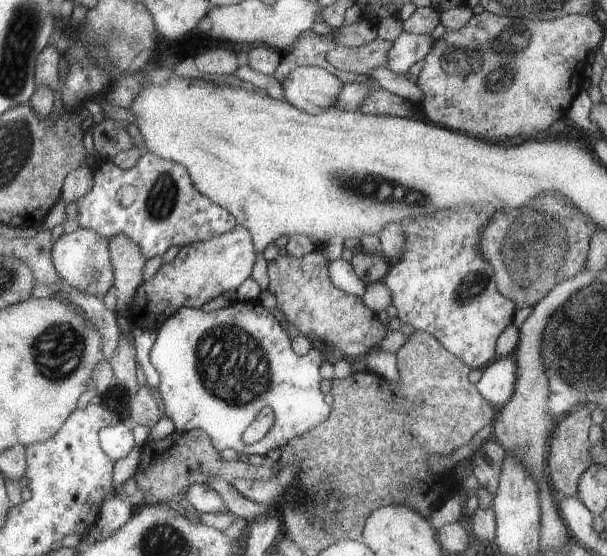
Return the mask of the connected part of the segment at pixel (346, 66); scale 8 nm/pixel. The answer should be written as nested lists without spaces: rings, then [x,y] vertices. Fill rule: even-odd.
[[[375,38],[371,44],[359,48],[343,48],[333,44],[325,60],[337,70],[345,70],[353,74],[369,74],[375,68],[385,68],[389,48],[391,42],[385,42],[381,38]]]

